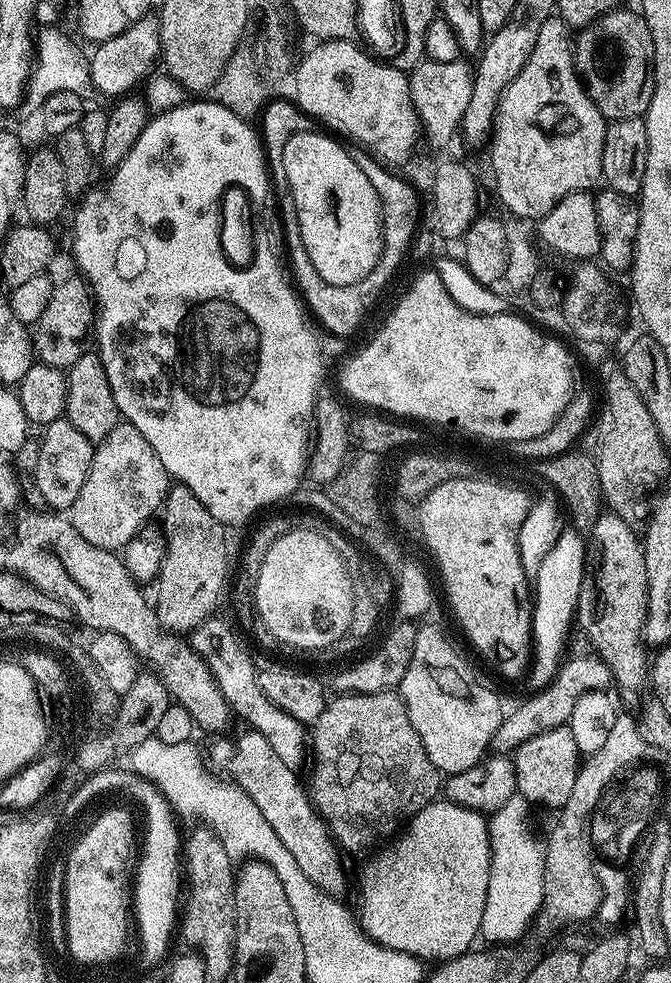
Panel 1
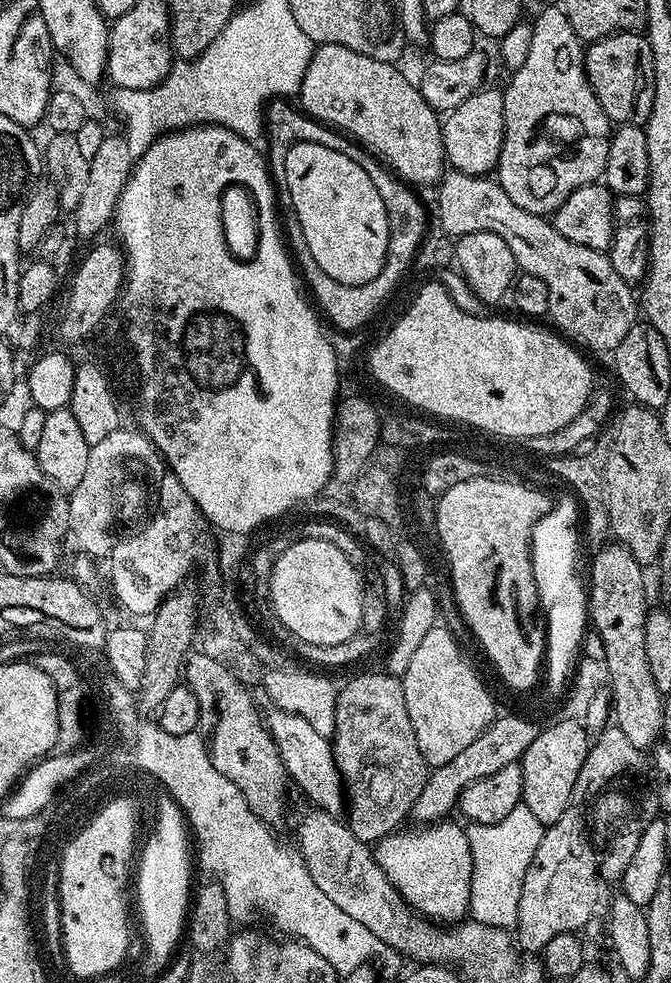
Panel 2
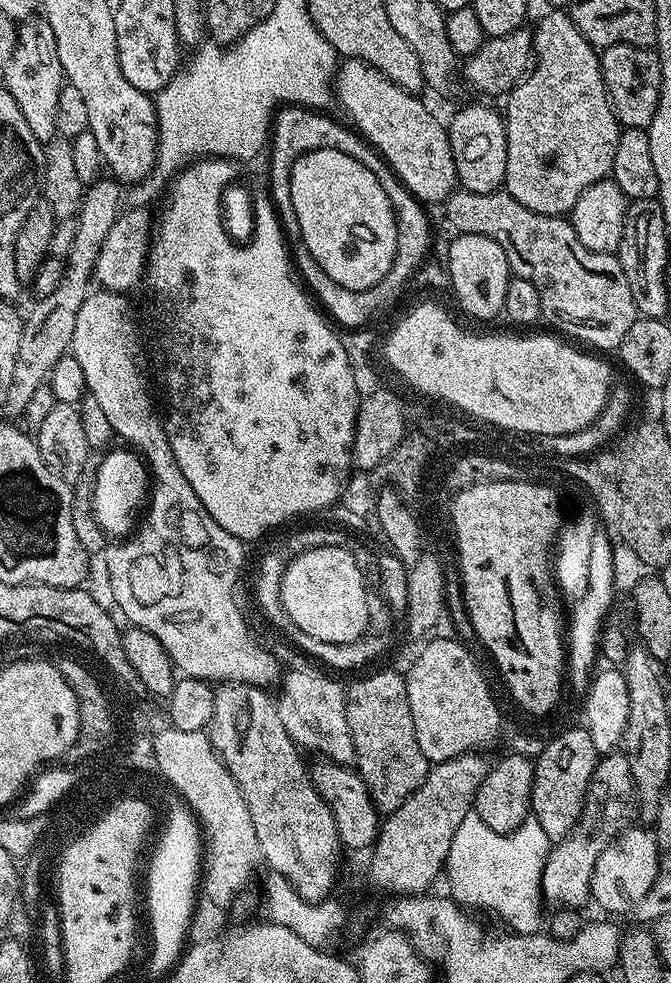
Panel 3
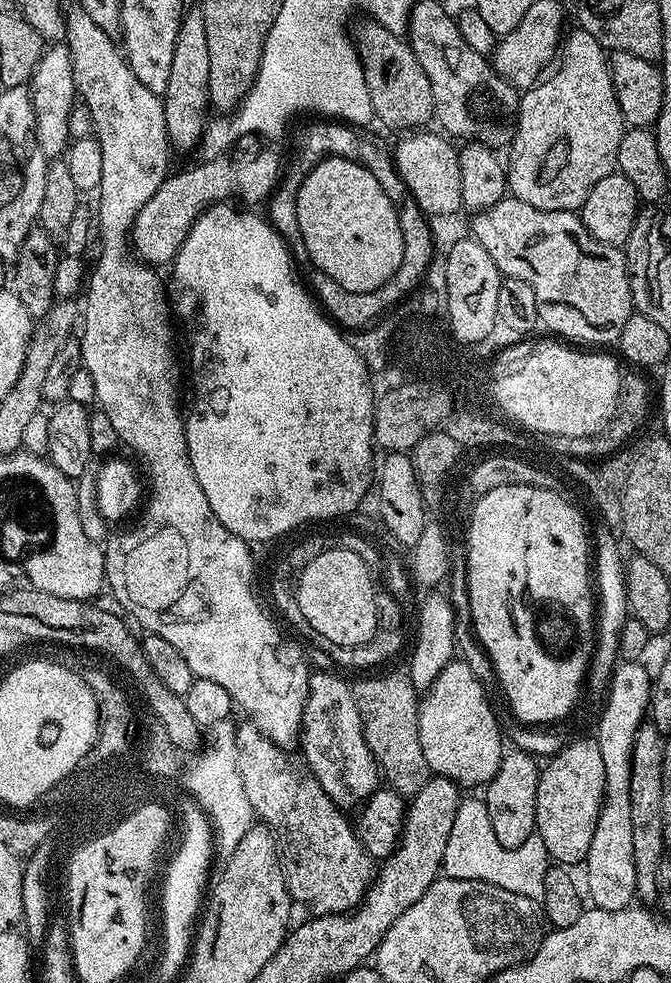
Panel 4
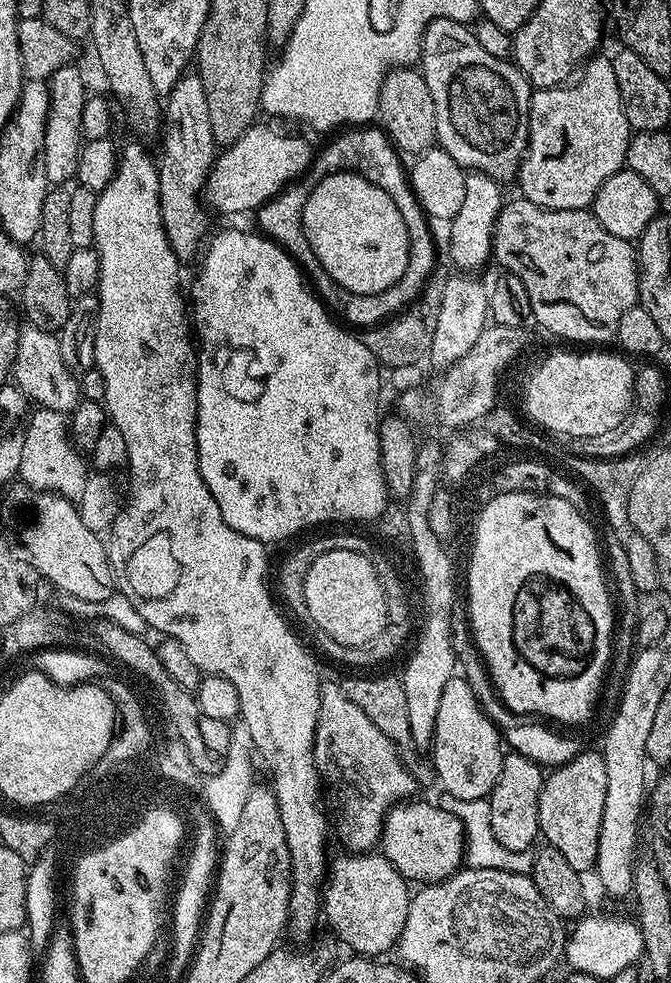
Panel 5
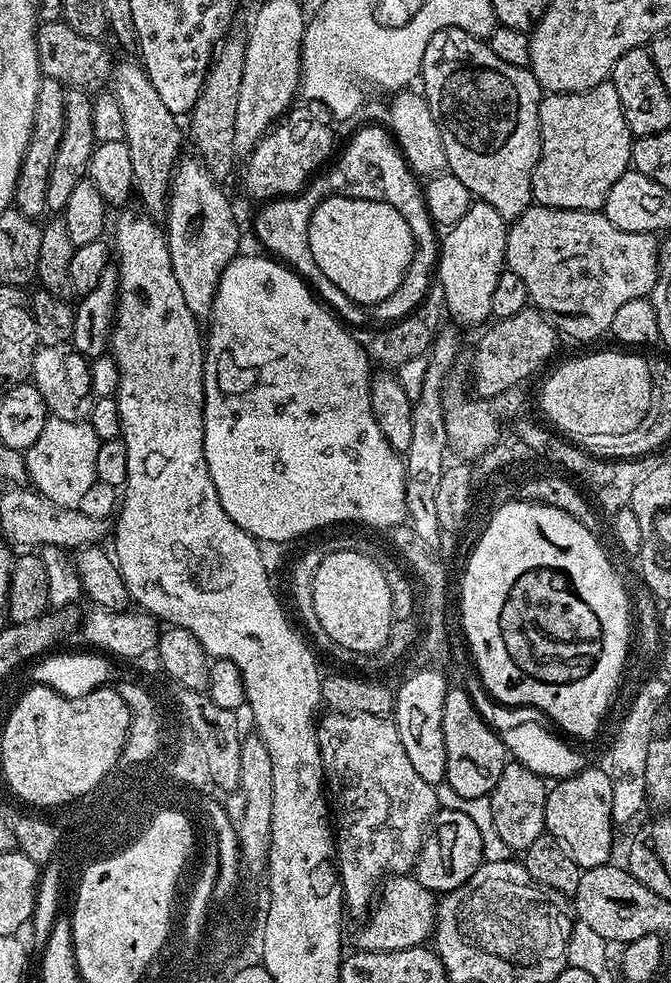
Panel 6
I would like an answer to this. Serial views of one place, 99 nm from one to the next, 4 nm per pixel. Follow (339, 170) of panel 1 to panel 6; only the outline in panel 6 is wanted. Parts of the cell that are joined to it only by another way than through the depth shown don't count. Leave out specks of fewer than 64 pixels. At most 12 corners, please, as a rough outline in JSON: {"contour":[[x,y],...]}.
{"contour":[[328,196],[308,231],[353,305],[390,298],[416,253],[386,202]]}

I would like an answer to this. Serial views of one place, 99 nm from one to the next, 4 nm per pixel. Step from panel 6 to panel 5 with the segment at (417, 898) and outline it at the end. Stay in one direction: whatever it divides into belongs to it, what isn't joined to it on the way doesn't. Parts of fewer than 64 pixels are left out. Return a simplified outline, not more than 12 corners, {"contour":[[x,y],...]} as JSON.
{"contour":[[383,853],[335,856],[323,919],[355,955],[397,947],[412,890]]}

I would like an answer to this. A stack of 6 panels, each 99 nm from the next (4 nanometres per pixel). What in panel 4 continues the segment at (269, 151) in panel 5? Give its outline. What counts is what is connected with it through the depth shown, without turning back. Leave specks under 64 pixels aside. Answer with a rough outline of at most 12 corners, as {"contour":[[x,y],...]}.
{"contour":[[271,150],[173,171],[134,218],[131,247],[171,265],[204,209],[272,195]]}

